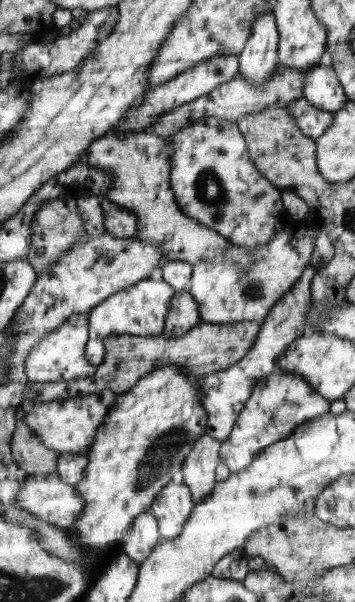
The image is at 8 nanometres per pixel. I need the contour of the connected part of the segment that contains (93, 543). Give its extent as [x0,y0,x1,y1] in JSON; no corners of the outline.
[69,364,209,552]

